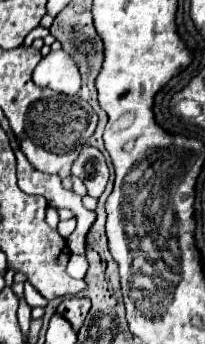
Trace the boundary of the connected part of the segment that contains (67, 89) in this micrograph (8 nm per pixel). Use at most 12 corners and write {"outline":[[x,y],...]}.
{"outline":[[52,51],[34,69],[34,83],[64,95],[80,91],[78,65]]}

